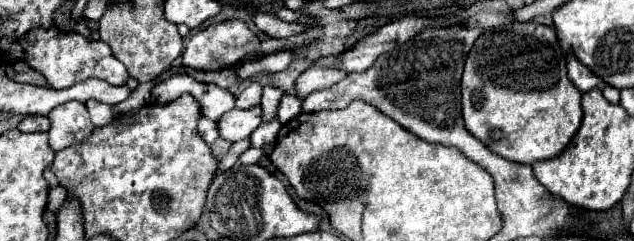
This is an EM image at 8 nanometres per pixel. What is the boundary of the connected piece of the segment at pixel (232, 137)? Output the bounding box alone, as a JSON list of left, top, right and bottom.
[218,105,260,143]

